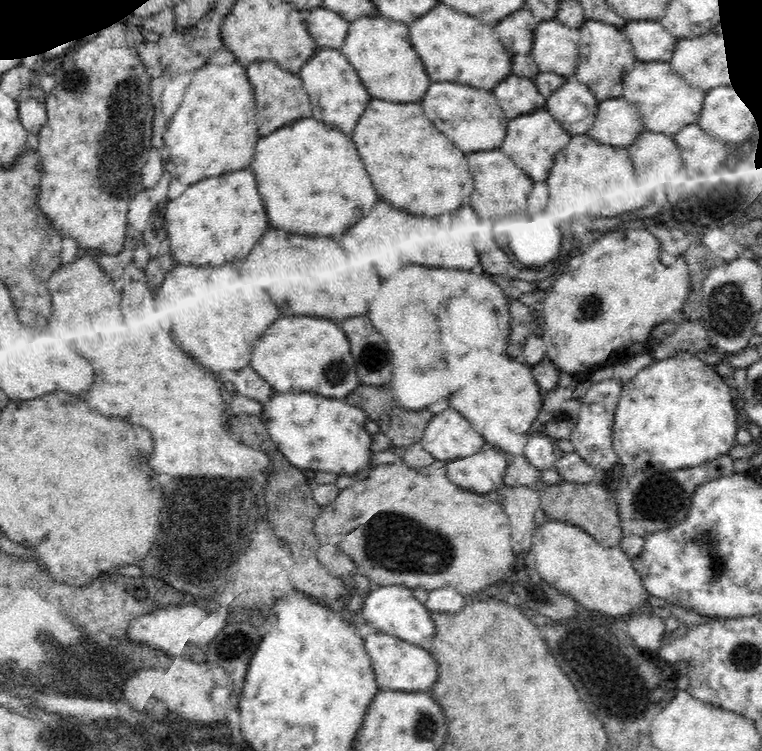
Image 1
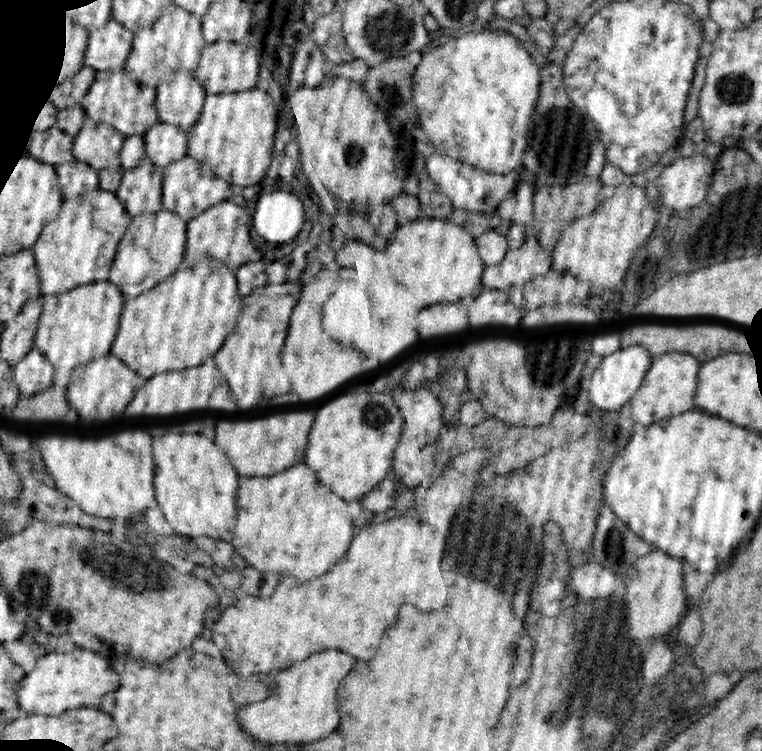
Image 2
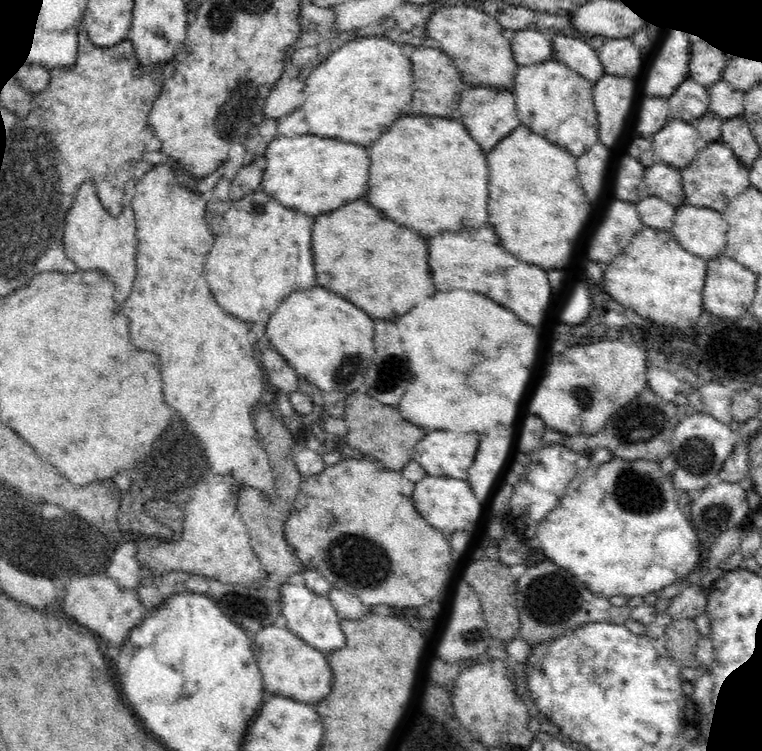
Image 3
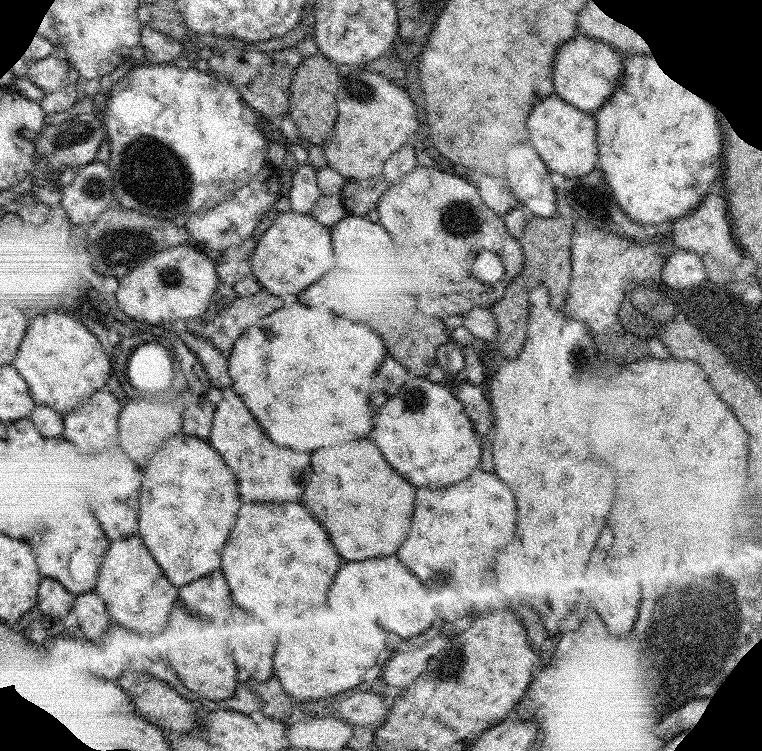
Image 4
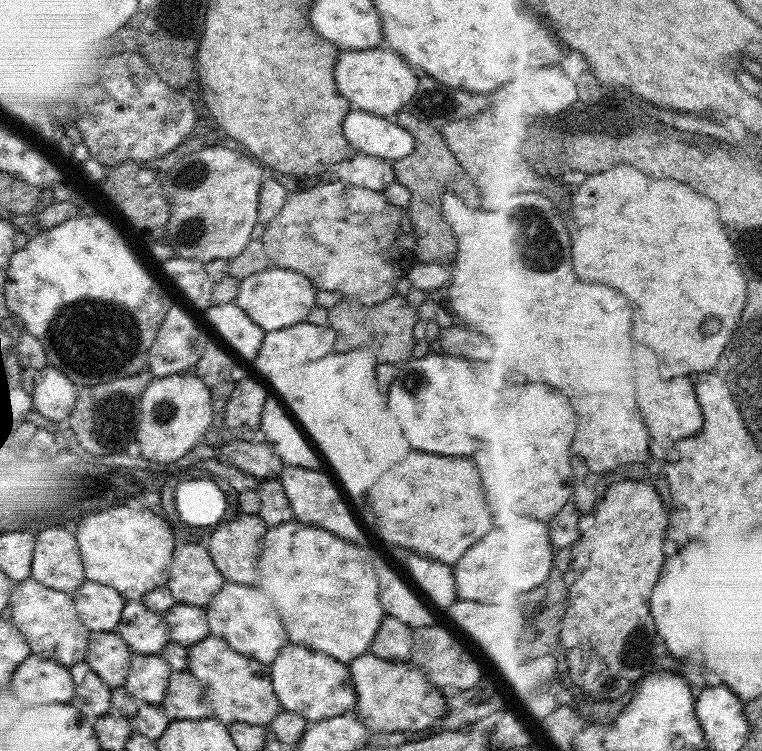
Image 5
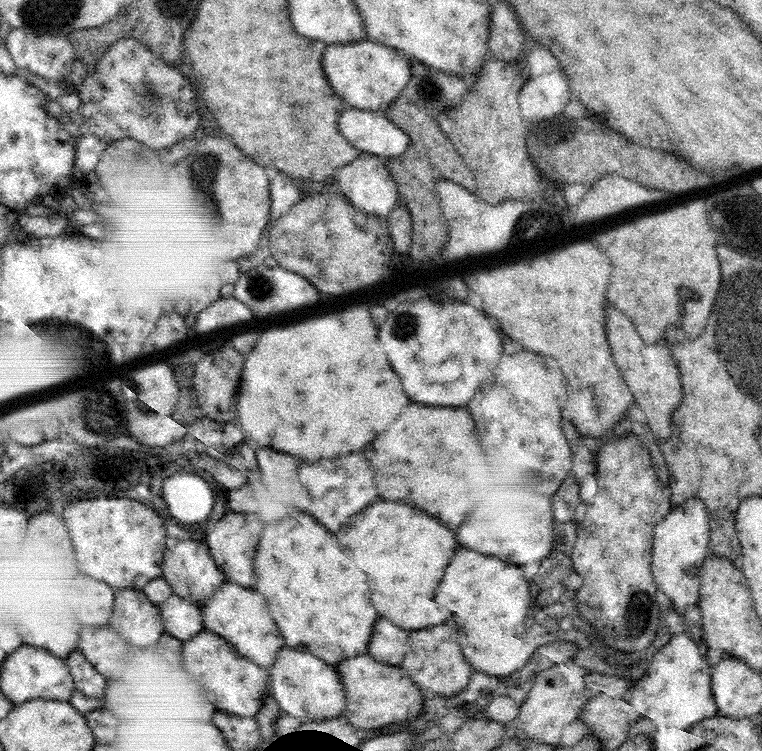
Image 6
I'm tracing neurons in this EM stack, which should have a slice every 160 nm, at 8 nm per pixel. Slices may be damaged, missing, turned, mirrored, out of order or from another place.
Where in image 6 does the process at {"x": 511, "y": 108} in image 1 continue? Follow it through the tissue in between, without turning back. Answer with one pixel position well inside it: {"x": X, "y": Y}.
{"x": 183, "y": 618}

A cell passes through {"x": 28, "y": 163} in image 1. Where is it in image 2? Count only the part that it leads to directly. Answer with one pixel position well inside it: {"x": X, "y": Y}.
{"x": 184, "y": 719}

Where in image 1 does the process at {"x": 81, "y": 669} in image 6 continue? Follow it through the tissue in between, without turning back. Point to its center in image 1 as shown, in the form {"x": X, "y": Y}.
{"x": 594, "y": 7}

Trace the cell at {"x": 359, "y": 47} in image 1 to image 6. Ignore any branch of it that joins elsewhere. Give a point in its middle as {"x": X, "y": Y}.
{"x": 306, "y": 687}

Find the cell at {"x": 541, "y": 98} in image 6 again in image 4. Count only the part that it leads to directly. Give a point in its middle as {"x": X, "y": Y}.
{"x": 684, "y": 270}

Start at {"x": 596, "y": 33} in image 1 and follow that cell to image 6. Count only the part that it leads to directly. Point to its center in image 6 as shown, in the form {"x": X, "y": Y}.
{"x": 108, "y": 651}

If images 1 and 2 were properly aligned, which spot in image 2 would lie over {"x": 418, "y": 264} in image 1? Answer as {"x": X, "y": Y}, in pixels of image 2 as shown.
{"x": 283, "y": 347}

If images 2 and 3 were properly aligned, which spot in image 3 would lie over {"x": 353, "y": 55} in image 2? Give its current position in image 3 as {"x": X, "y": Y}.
{"x": 682, "y": 415}

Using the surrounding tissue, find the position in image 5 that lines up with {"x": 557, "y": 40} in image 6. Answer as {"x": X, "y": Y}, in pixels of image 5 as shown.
{"x": 558, "y": 31}

